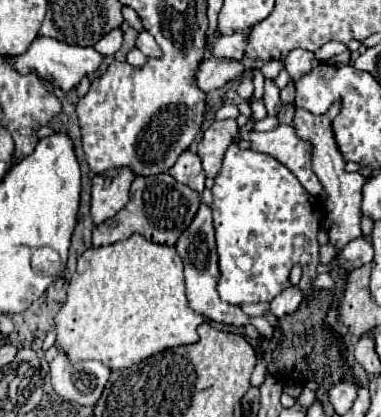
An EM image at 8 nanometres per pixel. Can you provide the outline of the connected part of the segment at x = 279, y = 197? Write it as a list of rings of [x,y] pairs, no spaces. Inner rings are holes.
[[[237,143],[227,147],[223,167],[215,177],[213,185],[213,223],[217,237],[217,255],[221,279],[217,283],[217,293],[221,301],[231,305],[247,305],[247,303],[271,303],[281,291],[291,287],[289,273],[295,265],[301,265],[303,275],[299,281],[299,289],[303,295],[313,291],[313,279],[317,277],[319,265],[319,249],[317,229],[323,219],[323,207],[311,205],[311,195],[303,189],[299,179],[277,159],[257,153],[253,149],[241,149]]]

